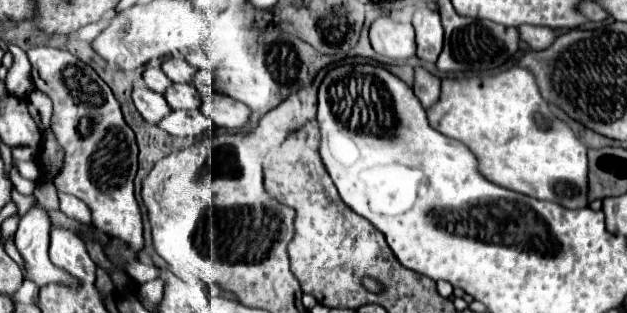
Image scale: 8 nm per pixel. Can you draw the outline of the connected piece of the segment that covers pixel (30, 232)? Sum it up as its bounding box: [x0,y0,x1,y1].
[16,205,78,287]

